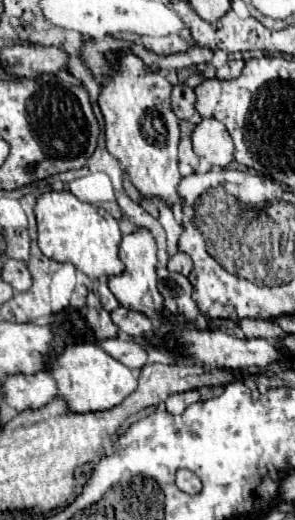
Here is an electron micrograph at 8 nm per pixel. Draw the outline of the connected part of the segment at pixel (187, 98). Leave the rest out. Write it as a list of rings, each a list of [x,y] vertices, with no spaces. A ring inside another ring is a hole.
[[[185,84],[175,86],[171,94],[171,108],[179,120],[189,120],[195,114],[195,92]]]

